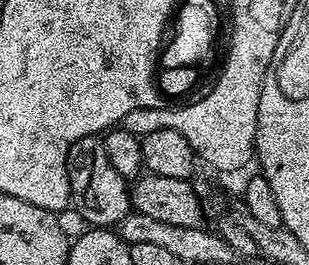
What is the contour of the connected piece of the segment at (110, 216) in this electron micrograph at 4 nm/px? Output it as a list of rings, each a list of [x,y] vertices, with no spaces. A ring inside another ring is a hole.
[[[100,136],[84,137],[75,143],[71,143],[71,151],[67,155],[67,179],[69,180],[69,195],[72,208],[82,213],[83,219],[93,227],[117,227],[121,221],[131,212],[131,185],[115,166],[107,155],[107,147]]]

